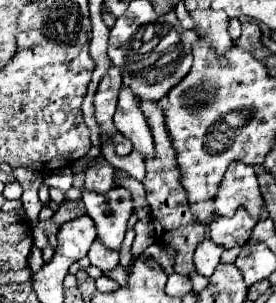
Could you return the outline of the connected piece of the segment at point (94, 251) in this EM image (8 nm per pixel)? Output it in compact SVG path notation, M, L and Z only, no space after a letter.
M98 240L92 244L92 248L88 252L88 258L90 258L90 264L100 268L104 274L108 274L110 270L114 270L120 264L118 262L118 252L104 248Z

